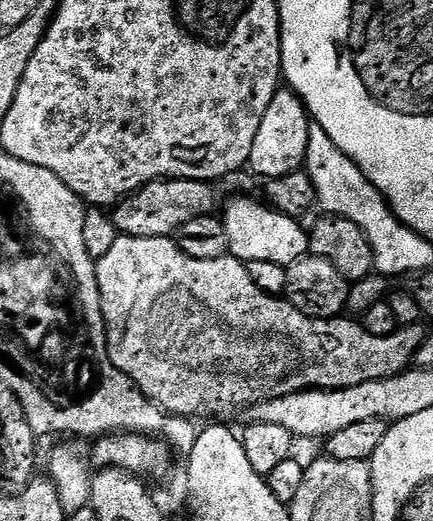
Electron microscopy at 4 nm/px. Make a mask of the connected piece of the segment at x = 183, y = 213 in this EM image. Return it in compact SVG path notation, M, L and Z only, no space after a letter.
M163 179L150 181L141 189L125 196L113 206L112 218L119 234L127 237L170 237L181 230L184 223L215 212L218 197L209 181Z

